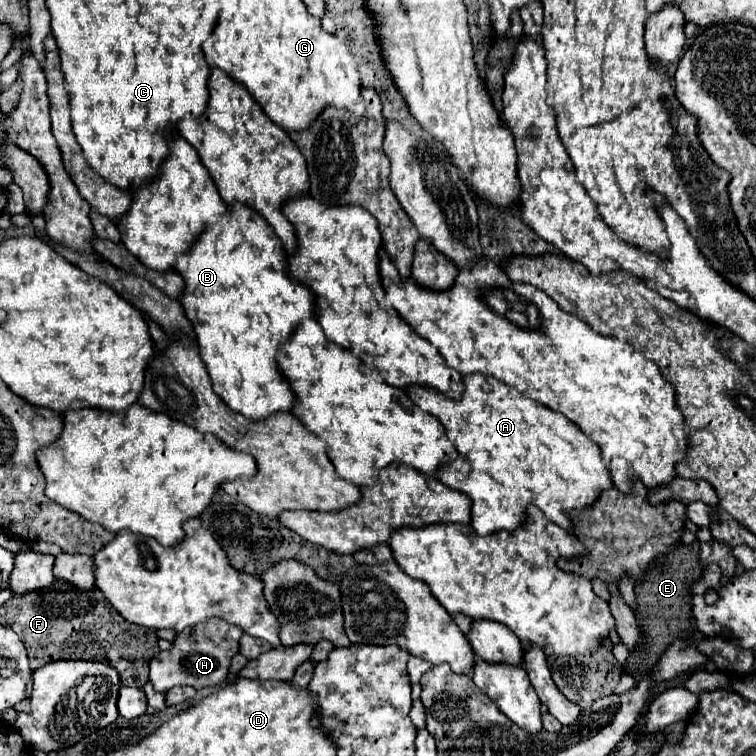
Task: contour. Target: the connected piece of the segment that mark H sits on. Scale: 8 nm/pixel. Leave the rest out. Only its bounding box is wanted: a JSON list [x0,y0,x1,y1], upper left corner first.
[150,620,242,692]

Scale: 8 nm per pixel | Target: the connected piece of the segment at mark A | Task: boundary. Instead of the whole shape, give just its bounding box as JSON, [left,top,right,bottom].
[408,376,614,536]

